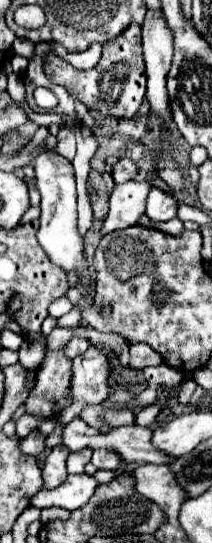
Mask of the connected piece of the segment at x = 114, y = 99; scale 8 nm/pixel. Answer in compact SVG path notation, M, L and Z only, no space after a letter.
M141 25L127 27L117 39L109 39L103 43L103 55L93 69L79 71L73 65L65 63L65 59L57 57L53 51L47 53L47 61L43 63L45 75L63 85L73 99L81 101L85 107L97 113L115 115L115 117L135 117L143 99L145 99L145 63L141 59Z

